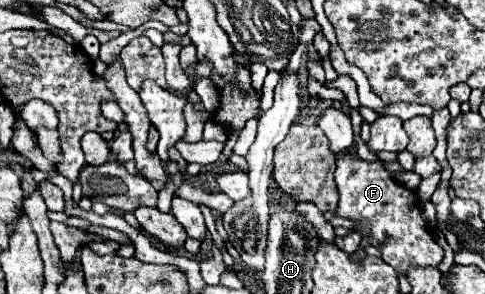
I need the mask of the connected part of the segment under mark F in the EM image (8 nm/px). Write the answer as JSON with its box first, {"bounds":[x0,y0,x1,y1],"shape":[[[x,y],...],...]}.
{"bounds":[335,147,443,273],"shape":[[[353,147],[339,151],[335,155],[335,163],[335,183],[339,189],[337,215],[355,219],[361,231],[369,231],[365,235],[371,235],[371,245],[381,251],[385,263],[389,263],[397,273],[407,273],[411,265],[437,267],[441,263],[443,249],[427,231],[427,225],[421,219],[417,195],[413,191],[395,181],[379,159],[365,161]]]}

